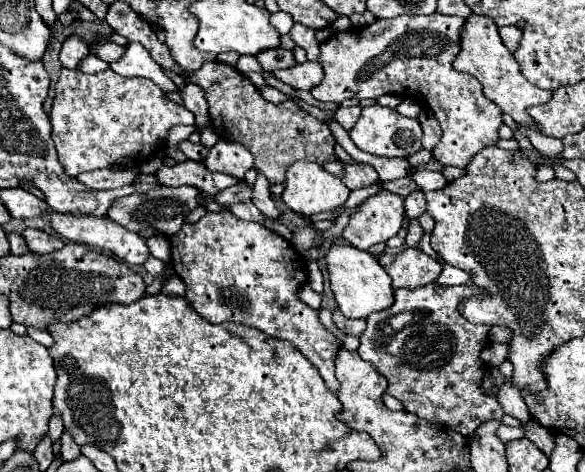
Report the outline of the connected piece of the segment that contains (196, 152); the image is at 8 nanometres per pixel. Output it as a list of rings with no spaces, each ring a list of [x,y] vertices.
[[[183,140],[183,142],[179,144],[179,150],[181,150],[189,160],[195,160],[195,162],[203,160],[205,154],[209,152],[209,150],[203,148],[201,144],[193,144],[193,142],[189,142],[189,140]]]

